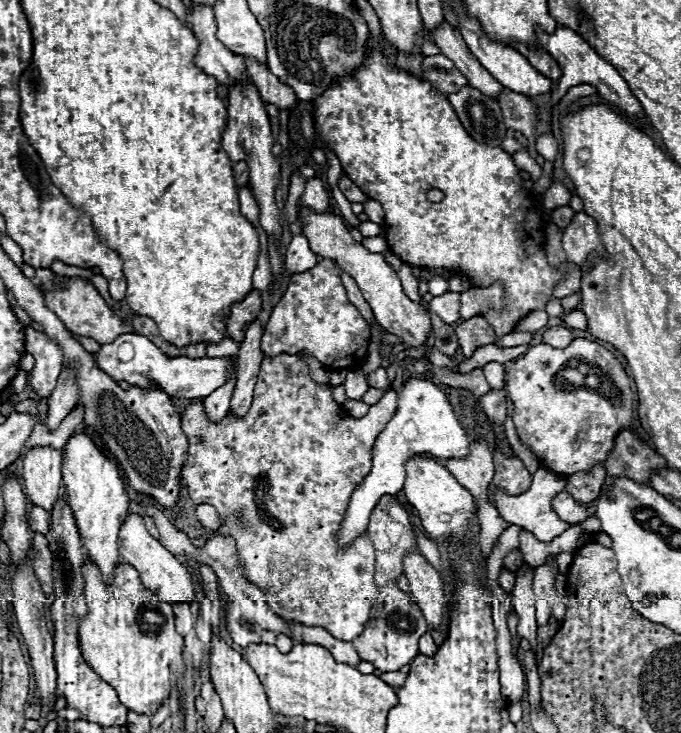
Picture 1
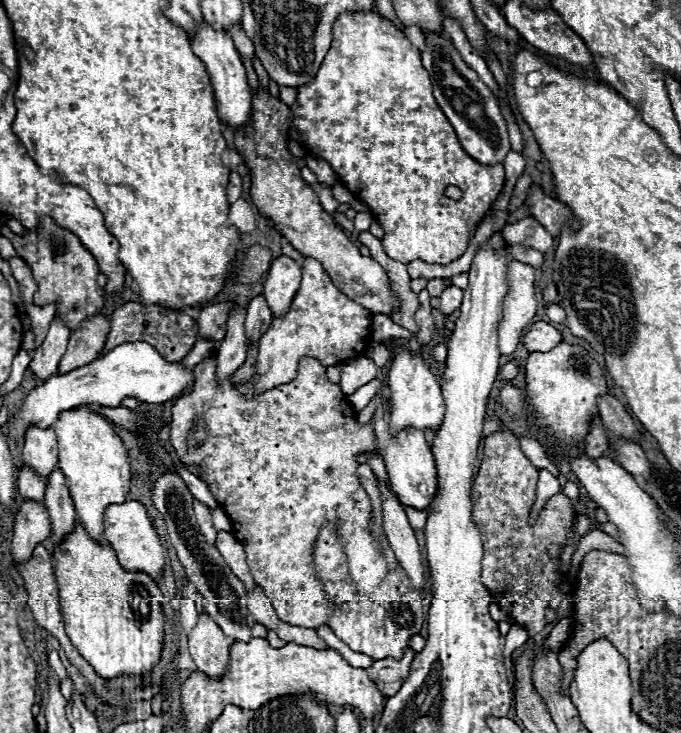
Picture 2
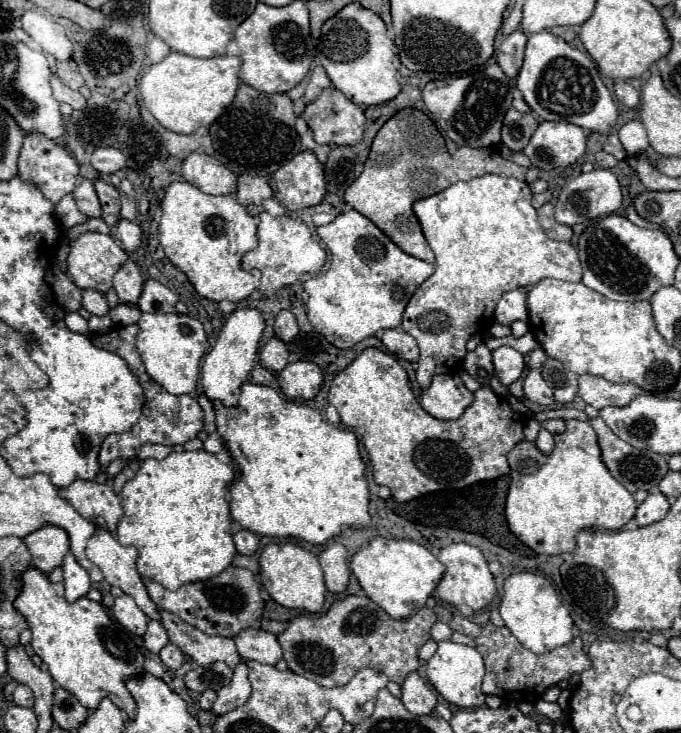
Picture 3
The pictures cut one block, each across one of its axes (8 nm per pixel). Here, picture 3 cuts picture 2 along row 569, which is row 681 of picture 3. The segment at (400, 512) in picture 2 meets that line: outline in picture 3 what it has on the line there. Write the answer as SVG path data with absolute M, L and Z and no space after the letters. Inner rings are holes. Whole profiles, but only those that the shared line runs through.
M412 672L406 676L406 680L402 684L400 700L412 714L418 714L418 716L430 714L436 706L436 694L418 676L418 672Z

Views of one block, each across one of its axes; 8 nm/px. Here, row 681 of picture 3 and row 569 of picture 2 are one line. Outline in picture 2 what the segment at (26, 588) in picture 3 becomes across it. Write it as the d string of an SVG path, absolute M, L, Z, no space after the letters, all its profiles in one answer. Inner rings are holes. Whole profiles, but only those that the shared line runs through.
M82 524L74 526L60 546L56 546L54 554L54 574L58 582L58 604L62 612L62 622L66 626L66 634L74 648L82 654L82 658L100 674L102 678L114 676L146 676L152 672L156 662L160 660L162 640L164 640L164 620L160 608L160 590L158 584L144 572L128 572L124 570L116 554L110 546L94 542Z

